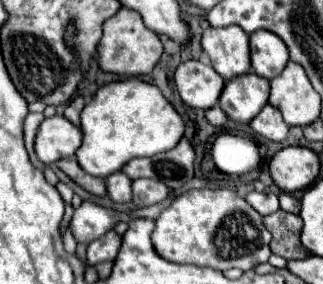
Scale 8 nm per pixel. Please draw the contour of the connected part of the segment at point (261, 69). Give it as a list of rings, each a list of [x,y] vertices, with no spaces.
[[[256,30],[250,34],[250,58],[254,72],[272,80],[288,64],[288,48],[276,34]]]

